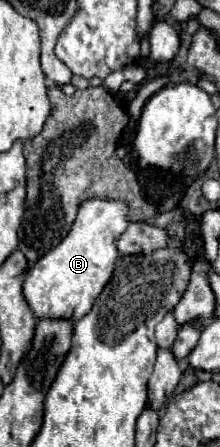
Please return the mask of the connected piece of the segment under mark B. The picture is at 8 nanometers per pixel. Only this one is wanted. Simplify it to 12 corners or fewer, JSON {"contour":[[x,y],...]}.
{"contour":[[86,200],[26,274],[38,320],[76,322],[112,278],[120,200]]}

